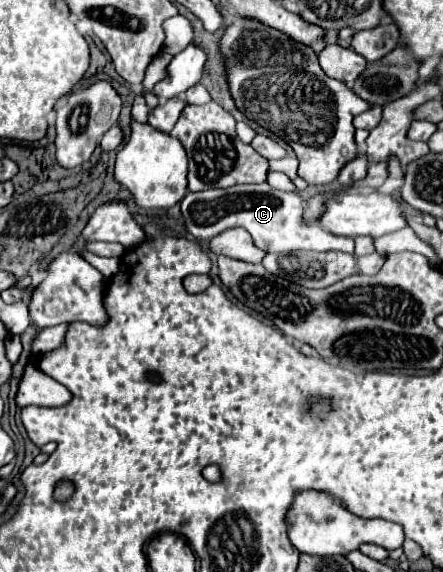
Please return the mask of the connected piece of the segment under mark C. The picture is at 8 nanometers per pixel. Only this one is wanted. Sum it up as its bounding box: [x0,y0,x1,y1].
[181,182,355,254]

